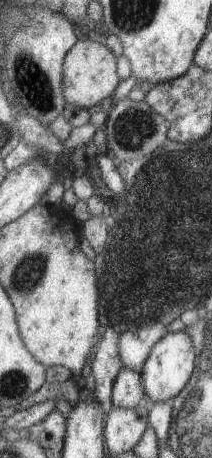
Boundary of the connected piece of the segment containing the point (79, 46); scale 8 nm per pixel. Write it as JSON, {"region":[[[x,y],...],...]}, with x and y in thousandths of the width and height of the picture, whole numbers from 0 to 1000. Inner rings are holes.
{"region":[[[373,85],[363,94],[307,120],[292,142],[292,179],[302,207],[316,227],[377,236],[429,238],[495,212],[524,207],[547,197],[571,177],[552,162],[547,120],[505,100],[476,98],[410,85]]]}

